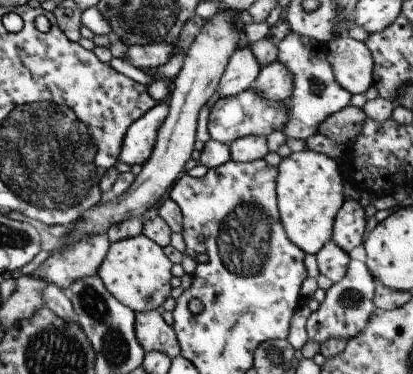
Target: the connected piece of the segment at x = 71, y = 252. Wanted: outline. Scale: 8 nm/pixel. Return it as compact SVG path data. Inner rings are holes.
M106 234L86 236L58 254L49 255L31 275L65 292L75 280L96 274L109 244Z

